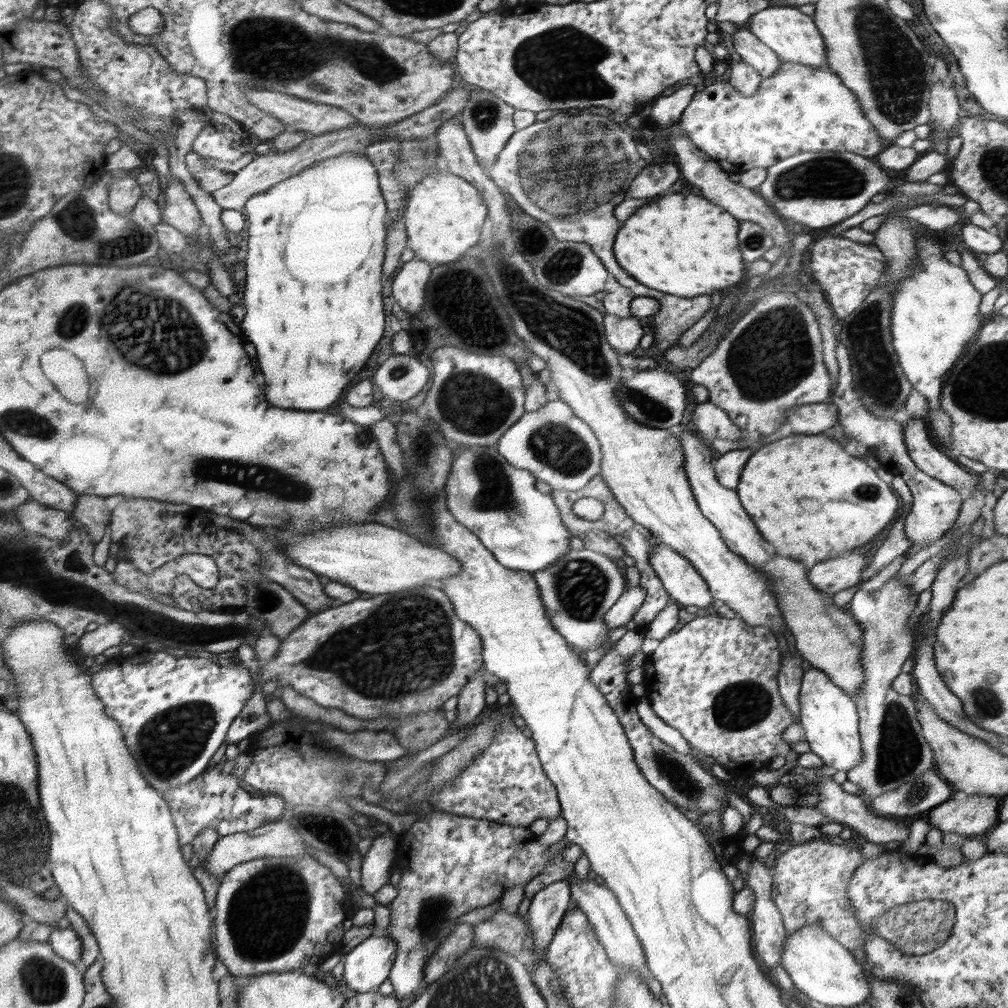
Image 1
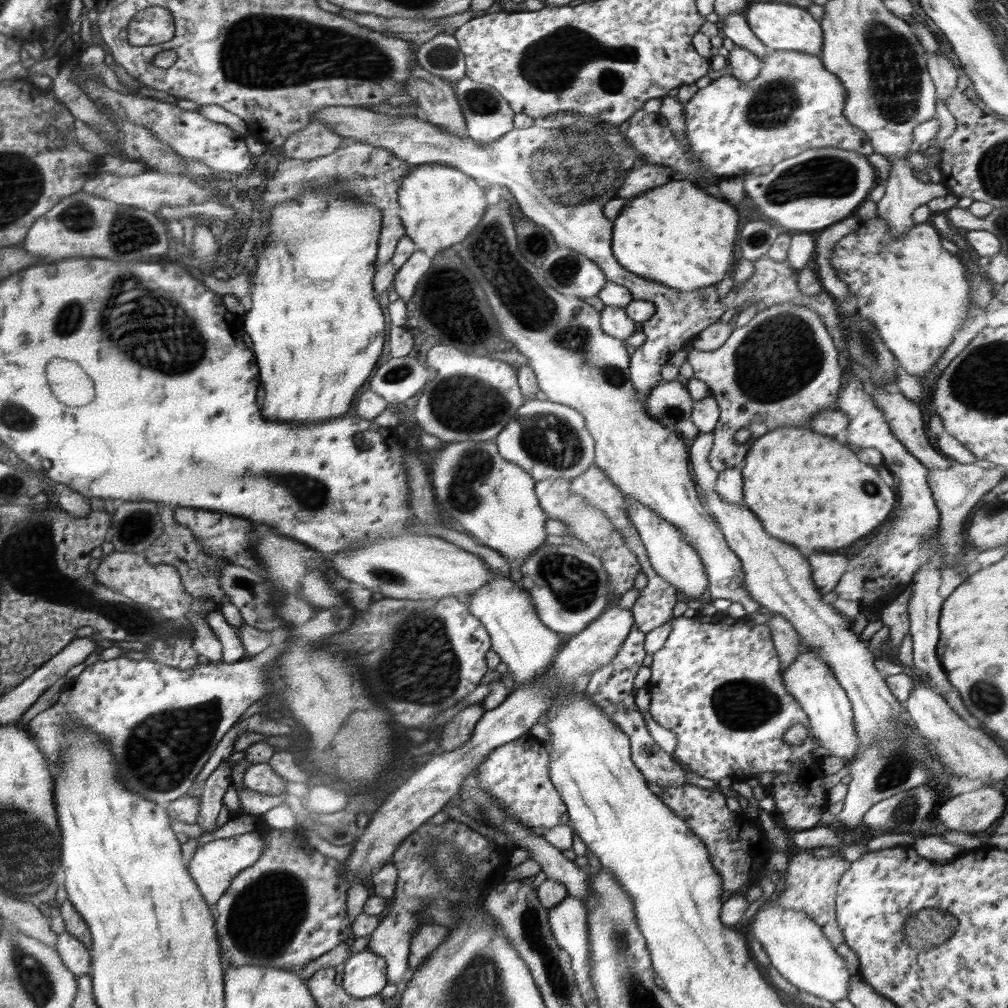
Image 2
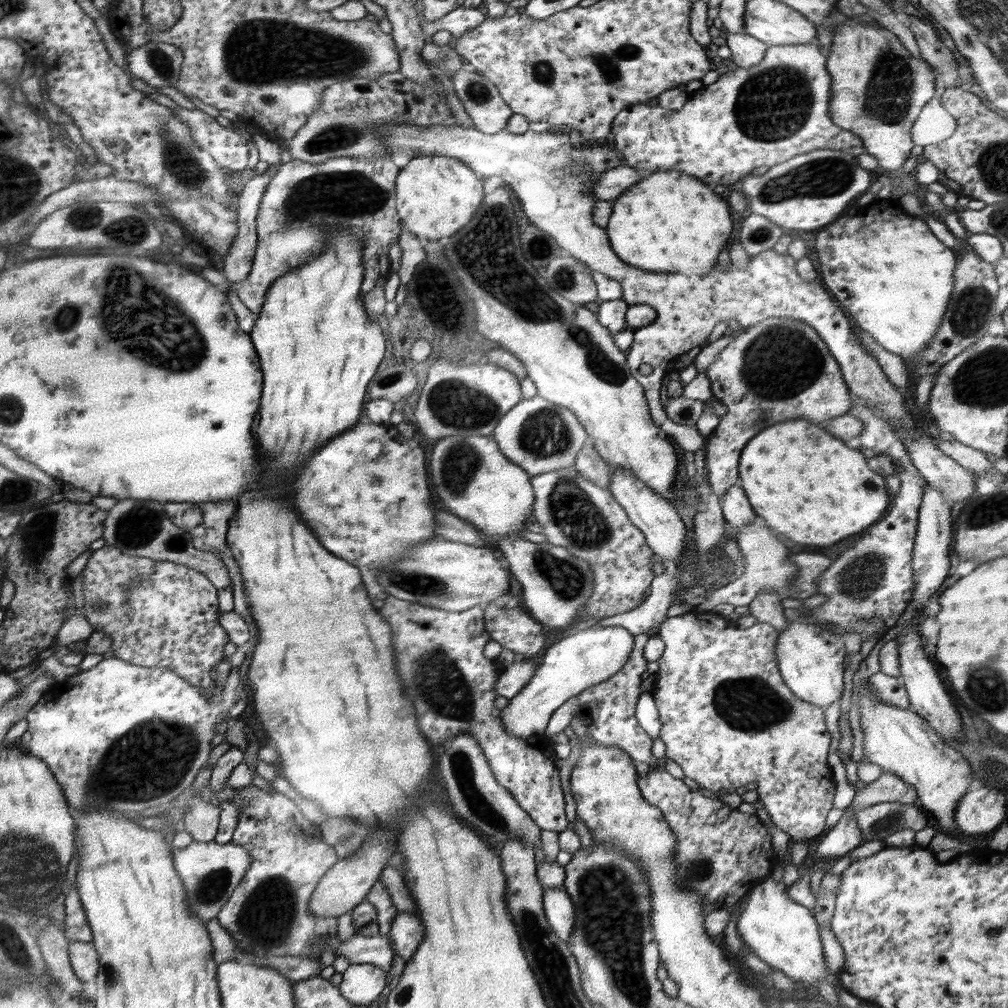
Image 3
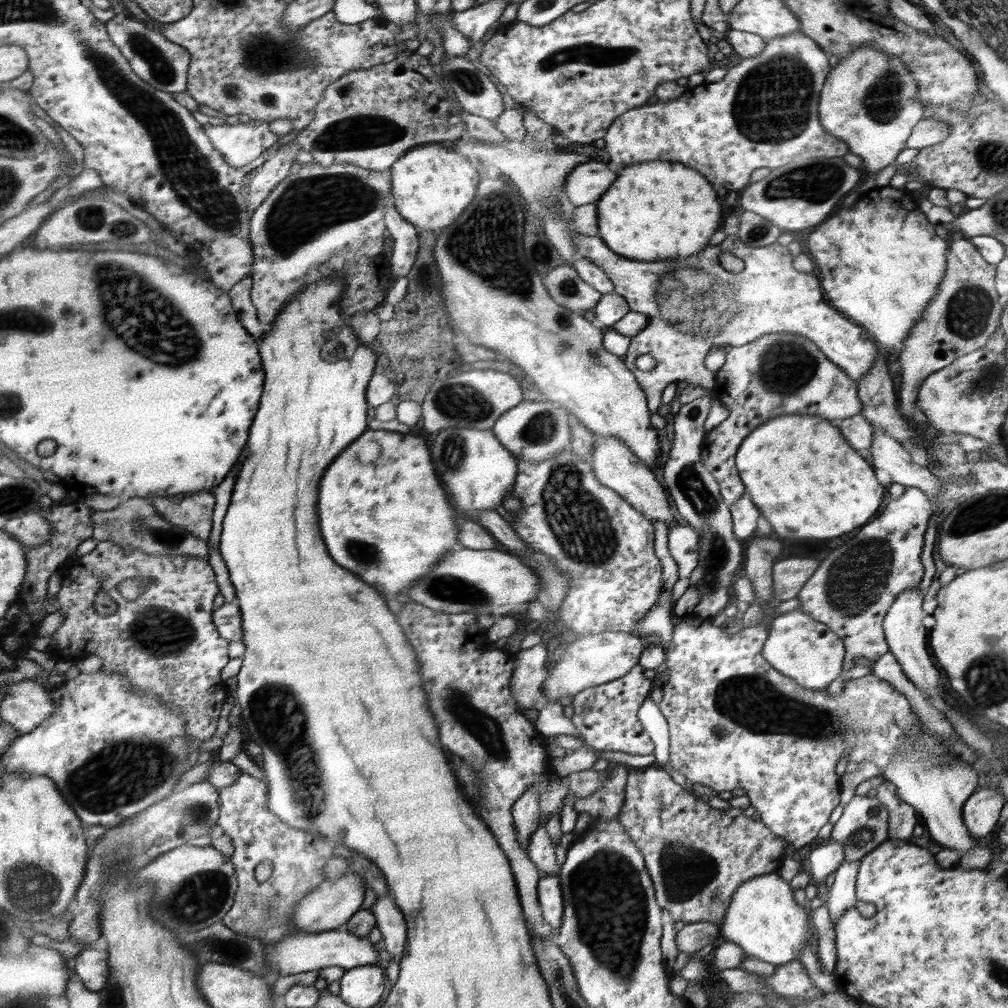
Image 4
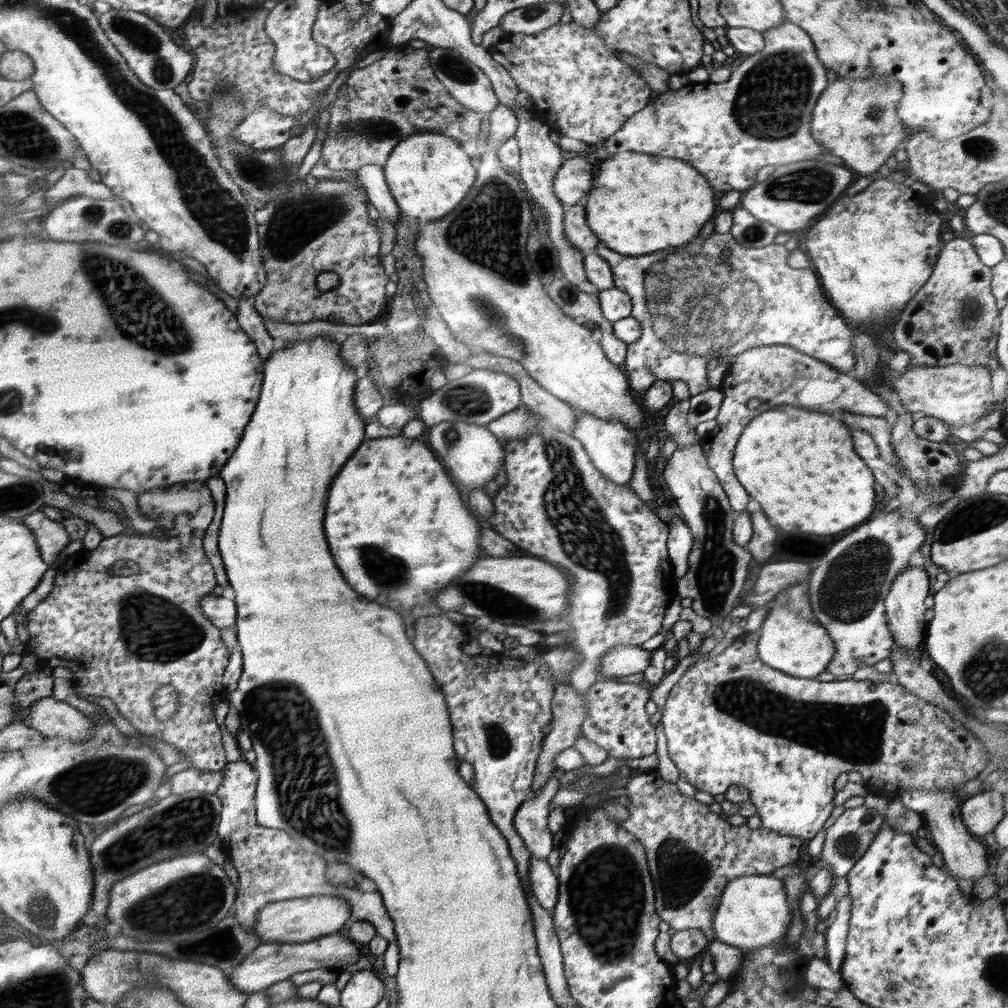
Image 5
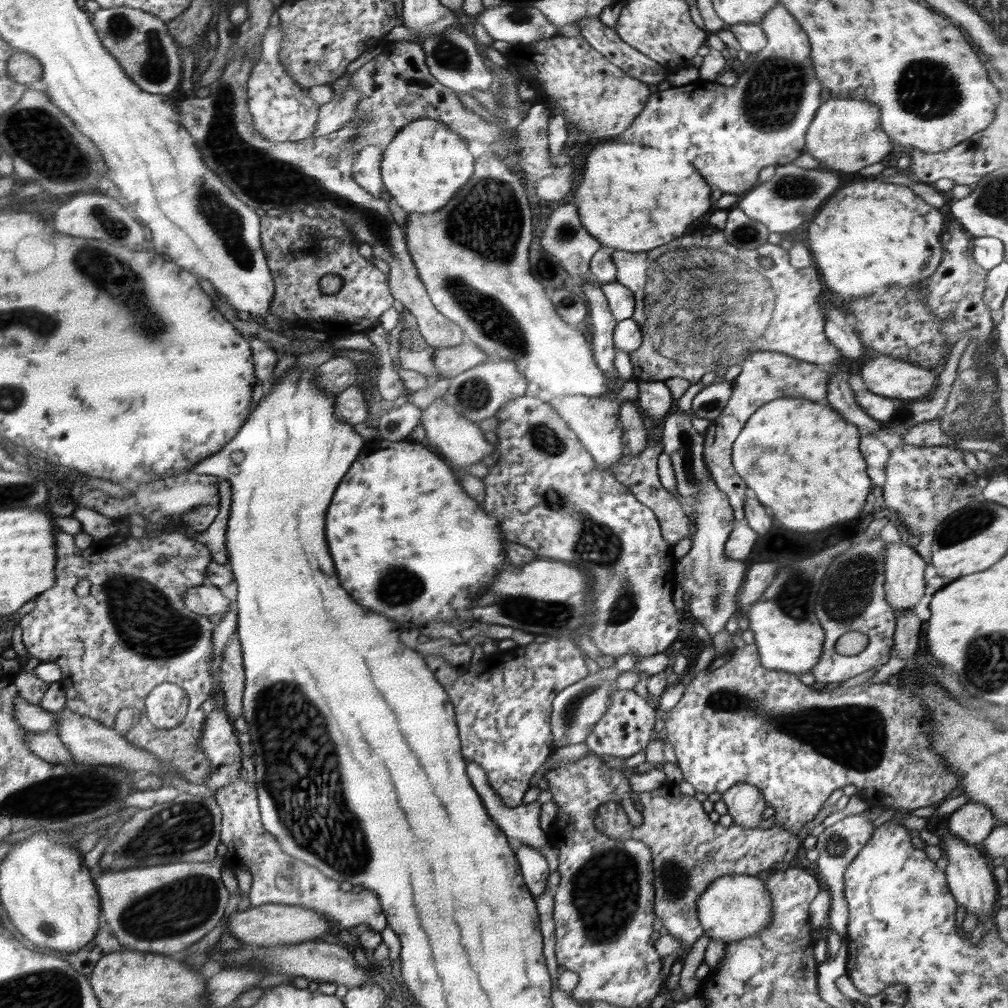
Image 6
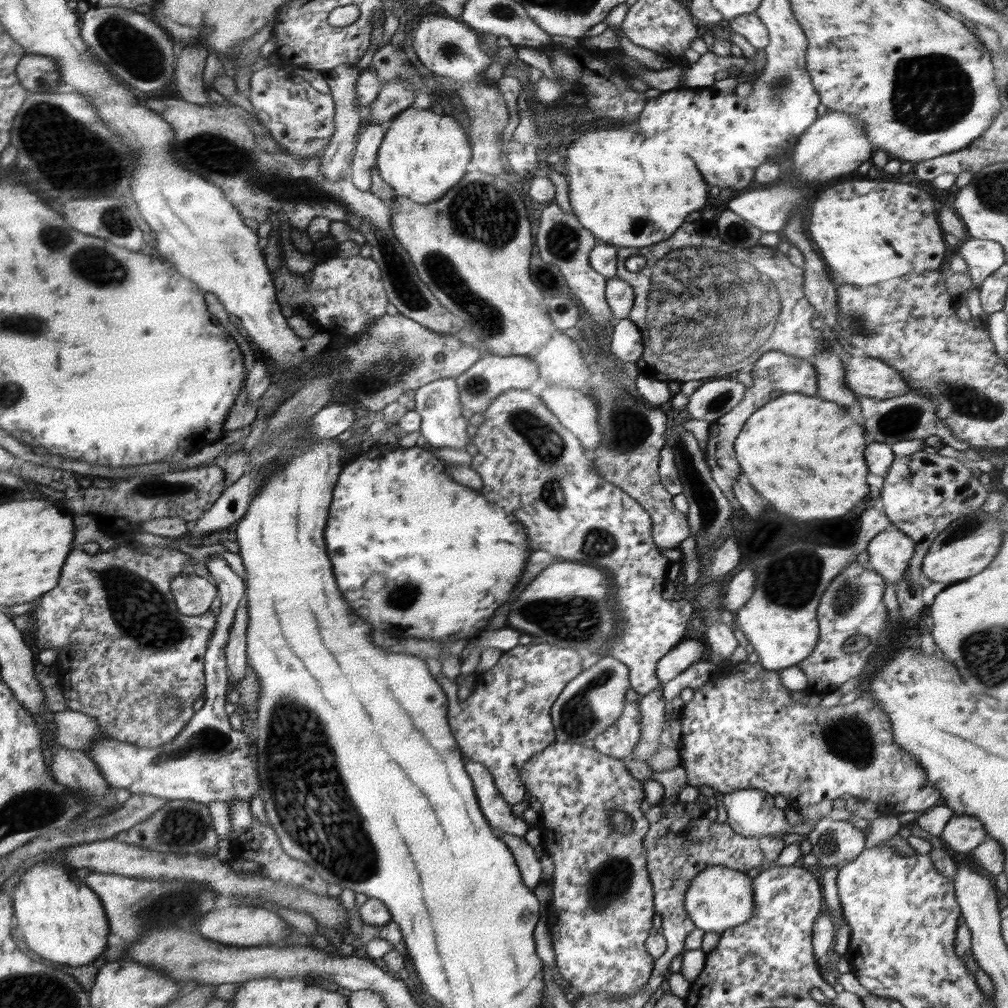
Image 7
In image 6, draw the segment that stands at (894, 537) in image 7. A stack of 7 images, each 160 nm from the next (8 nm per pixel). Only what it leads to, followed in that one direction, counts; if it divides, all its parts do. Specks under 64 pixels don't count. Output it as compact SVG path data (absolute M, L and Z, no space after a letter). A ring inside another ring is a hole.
M888 543L884 562L885 597L895 613L910 612L925 593L927 563L905 543Z

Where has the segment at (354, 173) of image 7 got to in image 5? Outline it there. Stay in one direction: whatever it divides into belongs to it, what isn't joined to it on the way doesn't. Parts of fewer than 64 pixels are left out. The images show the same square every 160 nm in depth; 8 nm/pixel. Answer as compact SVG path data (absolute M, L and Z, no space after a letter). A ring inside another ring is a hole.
M366 164L357 171L356 180L366 188L368 200L378 210L381 217L386 217L395 226L398 220L399 206L390 193L382 166Z

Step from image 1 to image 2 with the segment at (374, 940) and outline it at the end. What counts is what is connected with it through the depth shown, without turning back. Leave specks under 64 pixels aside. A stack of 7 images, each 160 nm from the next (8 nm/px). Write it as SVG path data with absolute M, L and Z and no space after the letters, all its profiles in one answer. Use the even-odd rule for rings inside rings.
M367 948L351 956L344 966L341 986L357 1000L379 995L389 984L385 959Z

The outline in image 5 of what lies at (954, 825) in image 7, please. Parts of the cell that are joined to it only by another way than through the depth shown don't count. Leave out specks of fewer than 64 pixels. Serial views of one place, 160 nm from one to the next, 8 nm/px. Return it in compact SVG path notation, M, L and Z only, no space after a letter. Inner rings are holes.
M996 790L984 791L961 804L961 817L968 832L981 839L989 836L993 828L1004 818L1004 797Z

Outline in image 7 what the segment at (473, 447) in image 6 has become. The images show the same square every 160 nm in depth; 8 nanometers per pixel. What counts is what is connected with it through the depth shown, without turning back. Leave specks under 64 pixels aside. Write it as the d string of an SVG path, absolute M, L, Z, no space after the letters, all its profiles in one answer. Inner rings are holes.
M455 377L441 378L417 388L414 392L415 411L420 414L422 436L427 440L429 448L450 448L472 450L471 438L466 434L468 421L462 416L462 404Z

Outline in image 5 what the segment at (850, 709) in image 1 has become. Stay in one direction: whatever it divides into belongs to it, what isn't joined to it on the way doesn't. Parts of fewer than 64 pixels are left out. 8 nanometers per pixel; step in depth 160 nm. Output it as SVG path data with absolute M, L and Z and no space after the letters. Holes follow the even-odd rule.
M809 577L782 589L767 605L770 608L762 628L758 631L758 659L764 664L798 678L814 679L826 672L836 648L828 632L818 623L811 610Z

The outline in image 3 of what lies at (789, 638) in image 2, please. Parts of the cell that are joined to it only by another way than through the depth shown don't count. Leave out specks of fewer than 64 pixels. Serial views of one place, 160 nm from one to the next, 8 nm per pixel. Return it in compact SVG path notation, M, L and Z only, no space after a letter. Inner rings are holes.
M762 591L751 600L748 605L748 614L751 614L757 623L772 624L778 634L786 631L790 622L784 616L784 608L781 605L779 594L774 591Z

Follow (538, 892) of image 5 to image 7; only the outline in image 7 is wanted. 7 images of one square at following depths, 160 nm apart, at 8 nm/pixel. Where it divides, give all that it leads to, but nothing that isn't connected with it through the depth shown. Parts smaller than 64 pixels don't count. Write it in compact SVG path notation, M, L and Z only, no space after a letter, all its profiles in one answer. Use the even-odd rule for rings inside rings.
M502 831L495 832L497 837L506 843L510 852L514 855L515 863L520 869L522 882L525 886L534 890L540 883L544 882L540 867L541 850L530 847L524 837L514 836L512 833Z

